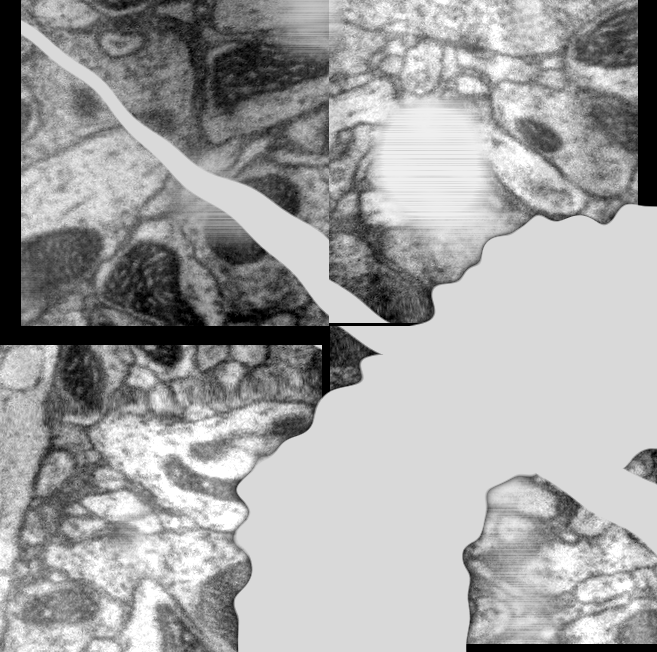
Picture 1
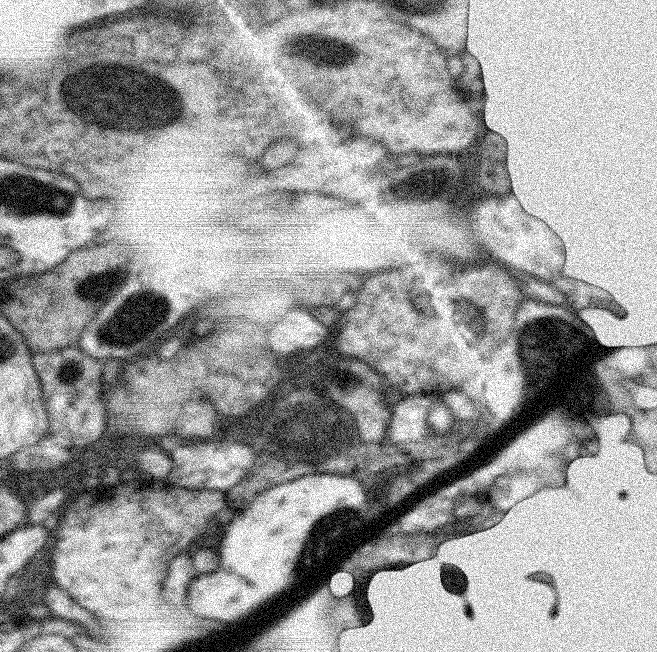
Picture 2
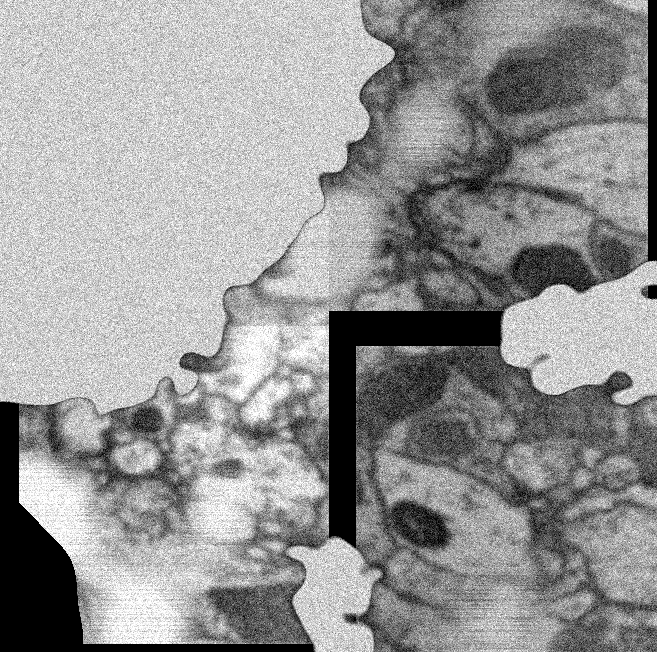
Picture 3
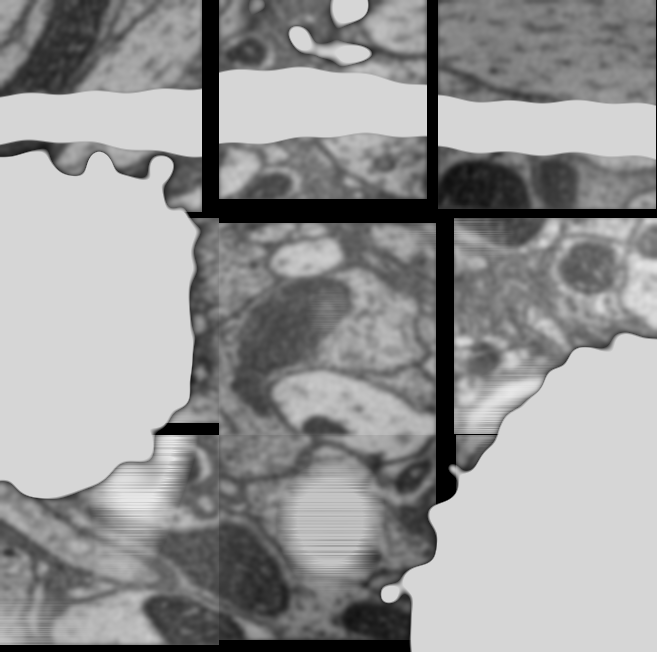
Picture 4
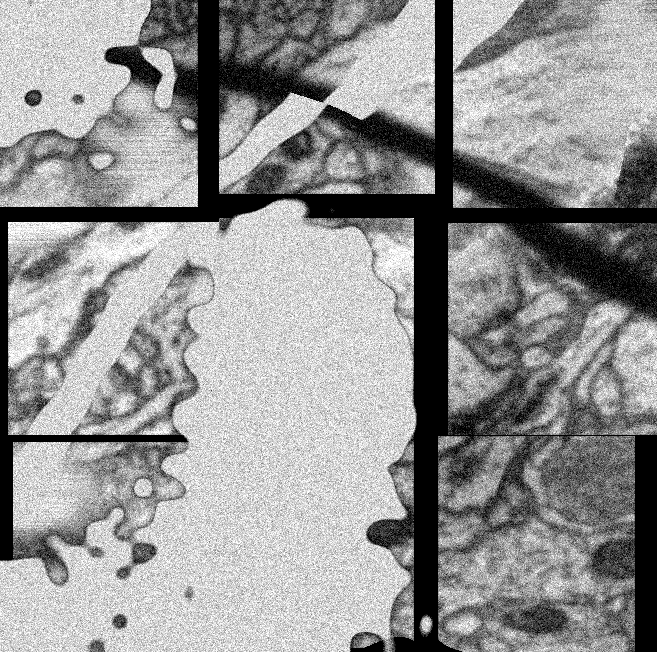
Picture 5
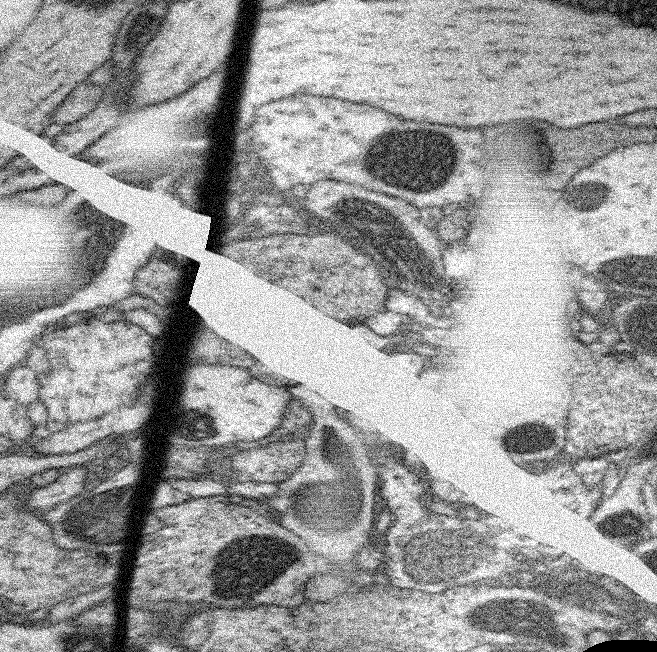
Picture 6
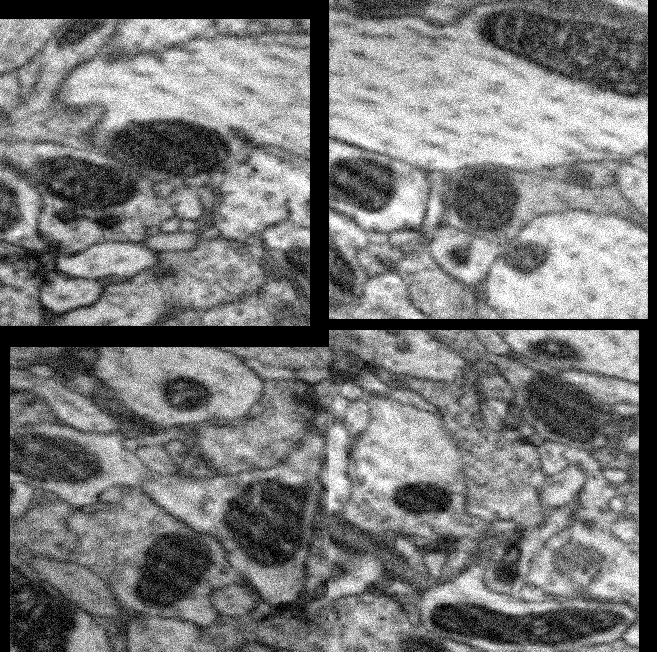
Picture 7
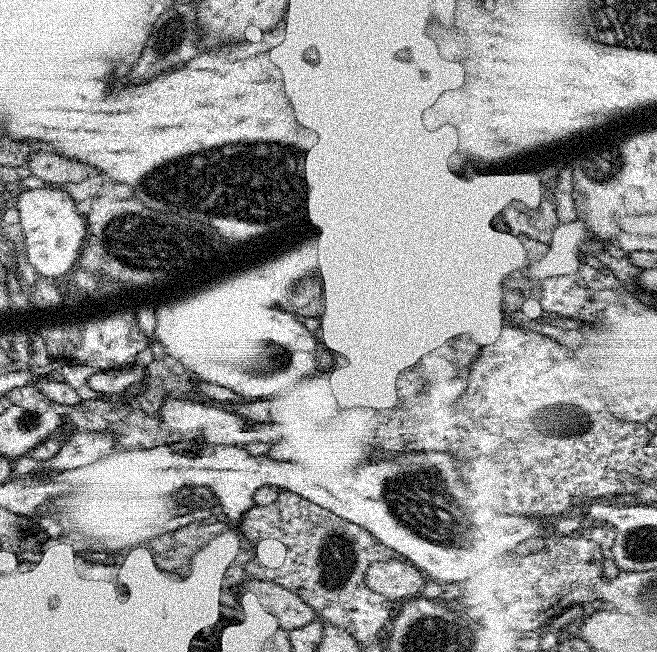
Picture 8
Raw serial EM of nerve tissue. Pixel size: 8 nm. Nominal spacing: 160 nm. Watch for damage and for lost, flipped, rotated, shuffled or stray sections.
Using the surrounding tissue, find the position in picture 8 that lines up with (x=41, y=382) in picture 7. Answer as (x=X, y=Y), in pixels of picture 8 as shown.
(x=129, y=382)

